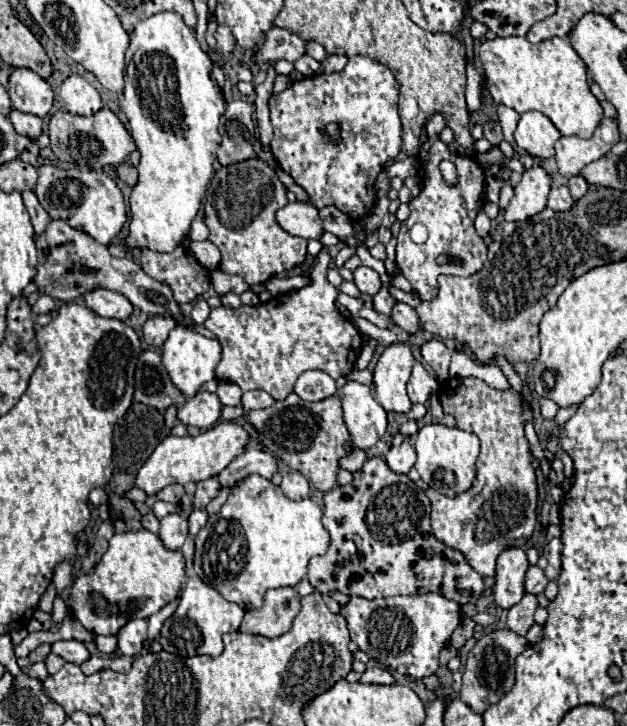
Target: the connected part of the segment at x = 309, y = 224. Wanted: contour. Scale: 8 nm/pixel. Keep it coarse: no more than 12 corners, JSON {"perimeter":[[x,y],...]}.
{"perimeter":[[307,202],[287,204],[277,222],[305,240],[325,232],[319,210]]}

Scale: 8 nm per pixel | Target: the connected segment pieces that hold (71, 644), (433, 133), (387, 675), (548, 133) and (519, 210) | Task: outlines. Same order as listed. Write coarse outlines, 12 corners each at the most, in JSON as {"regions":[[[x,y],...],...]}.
{"regions":[[[61,640],[51,652],[65,662],[81,664],[91,654],[79,640]],[[435,114],[427,124],[427,146],[433,144],[445,126],[447,118]],[[367,668],[359,682],[395,684],[389,670]],[[541,112],[521,114],[519,148],[551,158],[561,132]],[[523,172],[505,220],[527,220],[547,206],[551,176]]]}

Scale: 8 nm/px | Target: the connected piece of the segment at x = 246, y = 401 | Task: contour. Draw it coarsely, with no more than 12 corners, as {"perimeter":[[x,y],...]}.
{"perimeter":[[265,390],[243,394],[243,408],[271,408],[275,398]]}

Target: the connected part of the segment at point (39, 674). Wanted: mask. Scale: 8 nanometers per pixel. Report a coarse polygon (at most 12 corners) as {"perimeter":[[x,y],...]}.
{"perimeter":[[45,662],[31,664],[23,668],[25,674],[45,680],[47,666]]}

